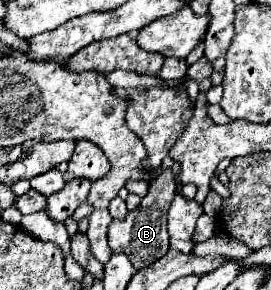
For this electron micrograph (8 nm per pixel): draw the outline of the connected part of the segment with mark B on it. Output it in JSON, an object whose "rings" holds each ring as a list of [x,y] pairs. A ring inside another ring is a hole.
{"rings":[[[167,156],[163,160],[161,174],[149,184],[147,196],[141,200],[141,204],[127,214],[125,220],[113,220],[109,224],[109,246],[113,252],[125,252],[125,256],[133,262],[135,268],[151,266],[155,260],[159,260],[169,250],[169,234],[167,234],[167,210],[177,194],[177,186],[173,182],[171,172],[173,160]]]}

